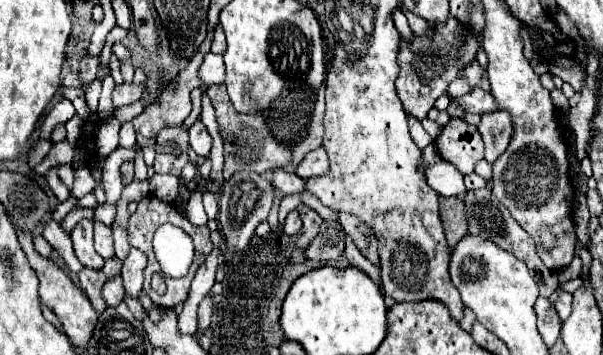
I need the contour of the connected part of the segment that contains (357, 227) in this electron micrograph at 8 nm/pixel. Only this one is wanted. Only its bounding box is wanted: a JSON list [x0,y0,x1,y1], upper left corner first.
[339,214,379,264]

